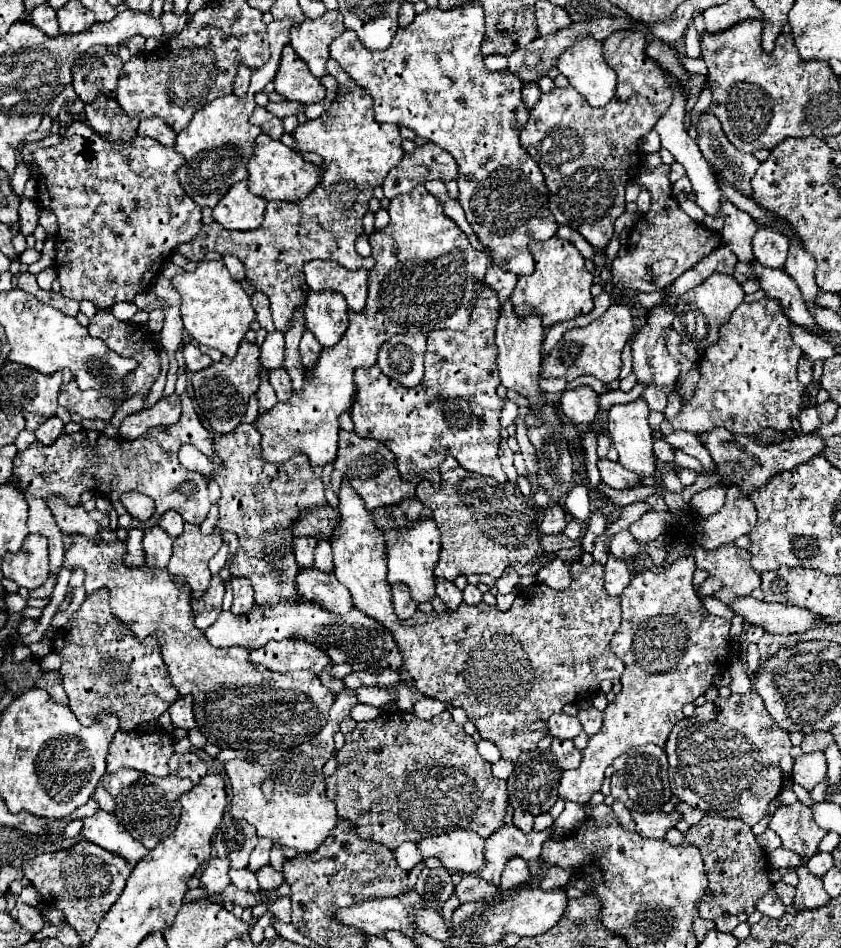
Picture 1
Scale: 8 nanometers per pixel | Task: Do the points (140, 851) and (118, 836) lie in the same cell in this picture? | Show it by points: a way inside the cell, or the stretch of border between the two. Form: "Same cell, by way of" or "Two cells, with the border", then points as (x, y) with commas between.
Same cell, by way of (129, 847)

